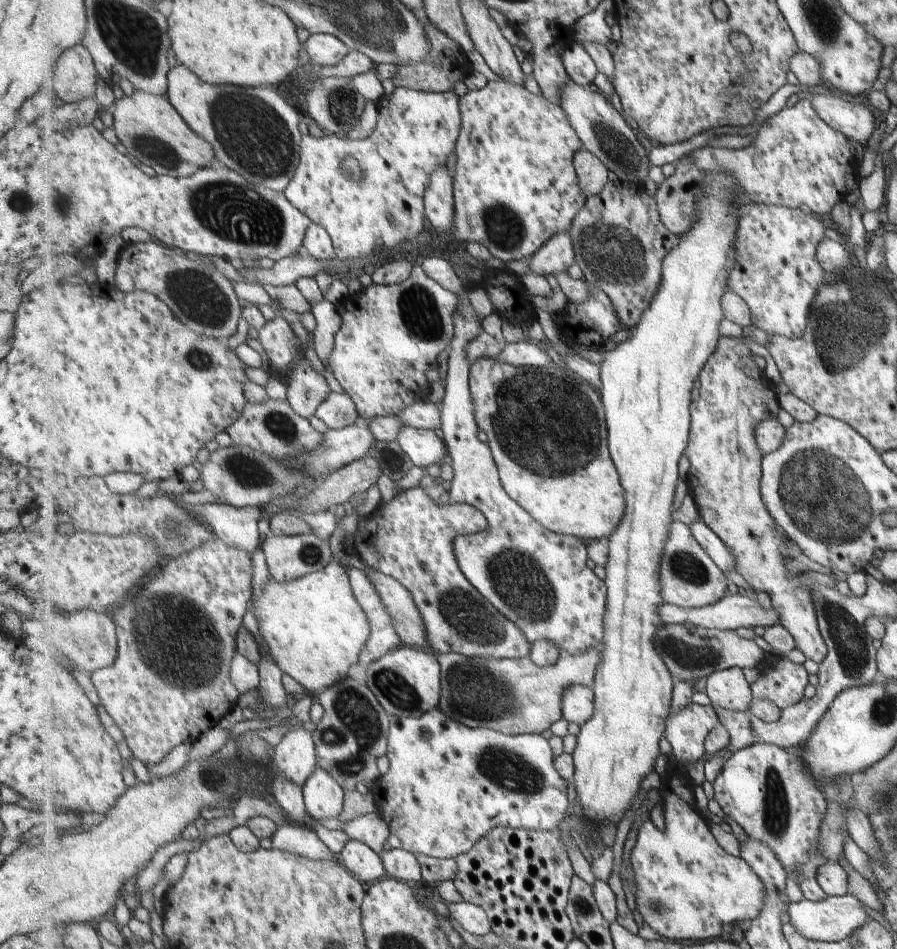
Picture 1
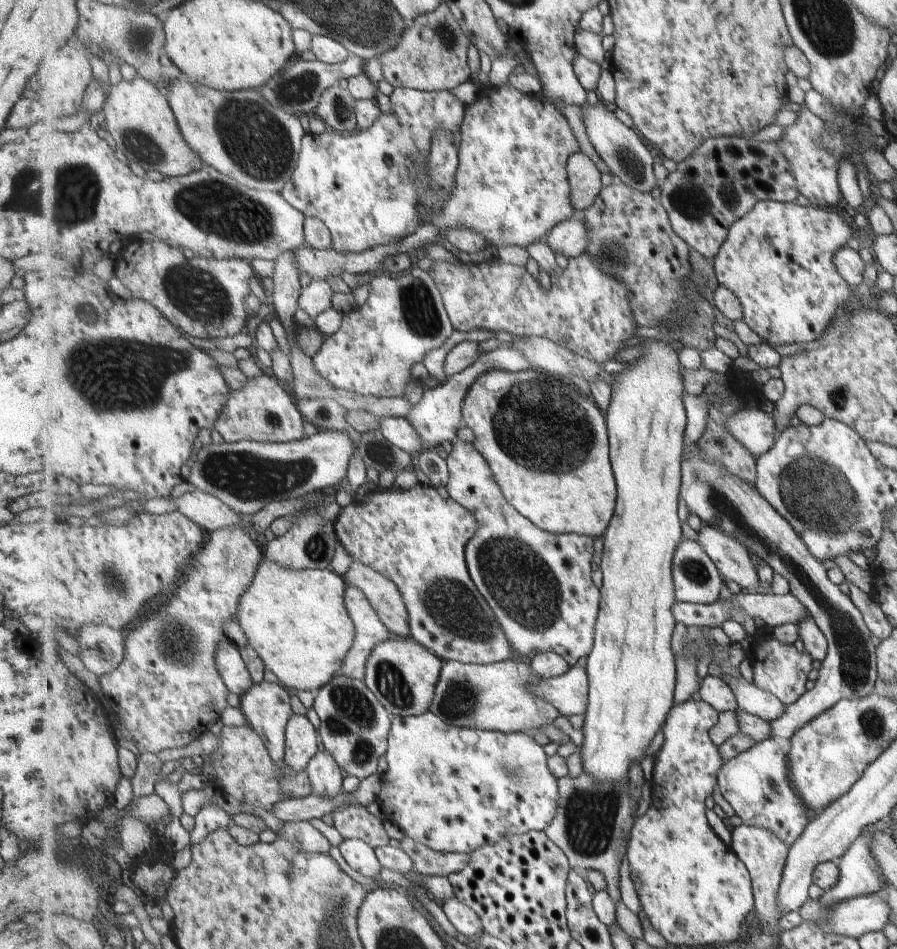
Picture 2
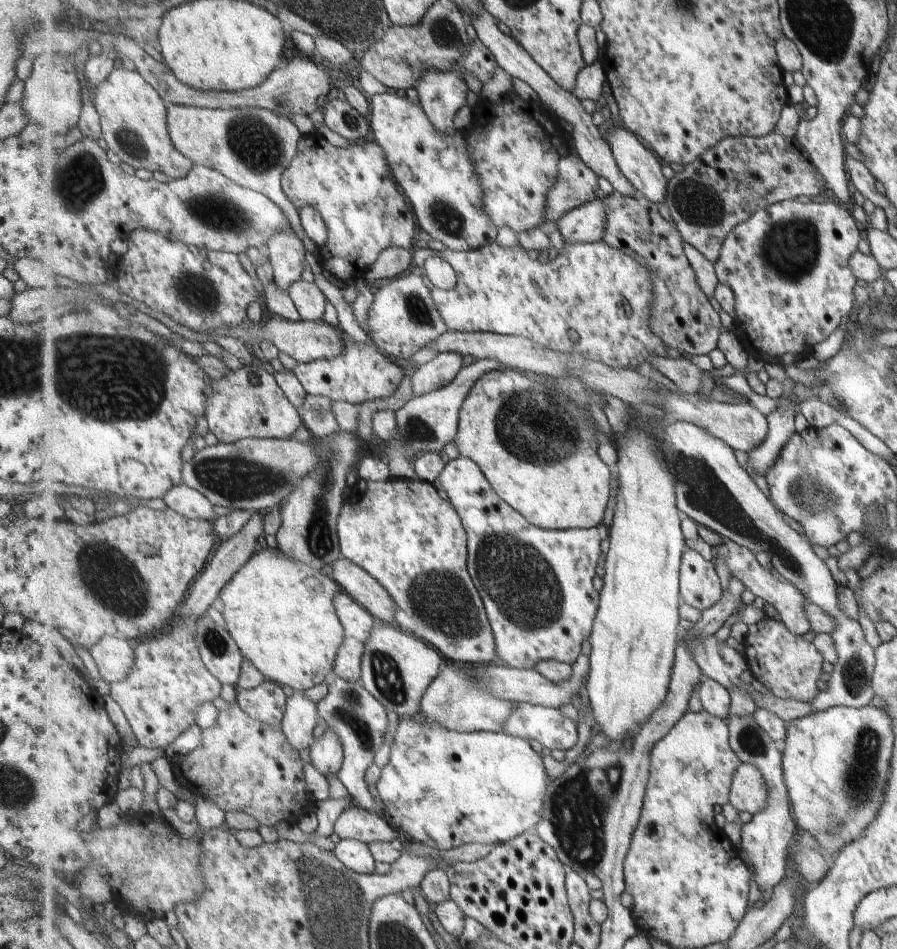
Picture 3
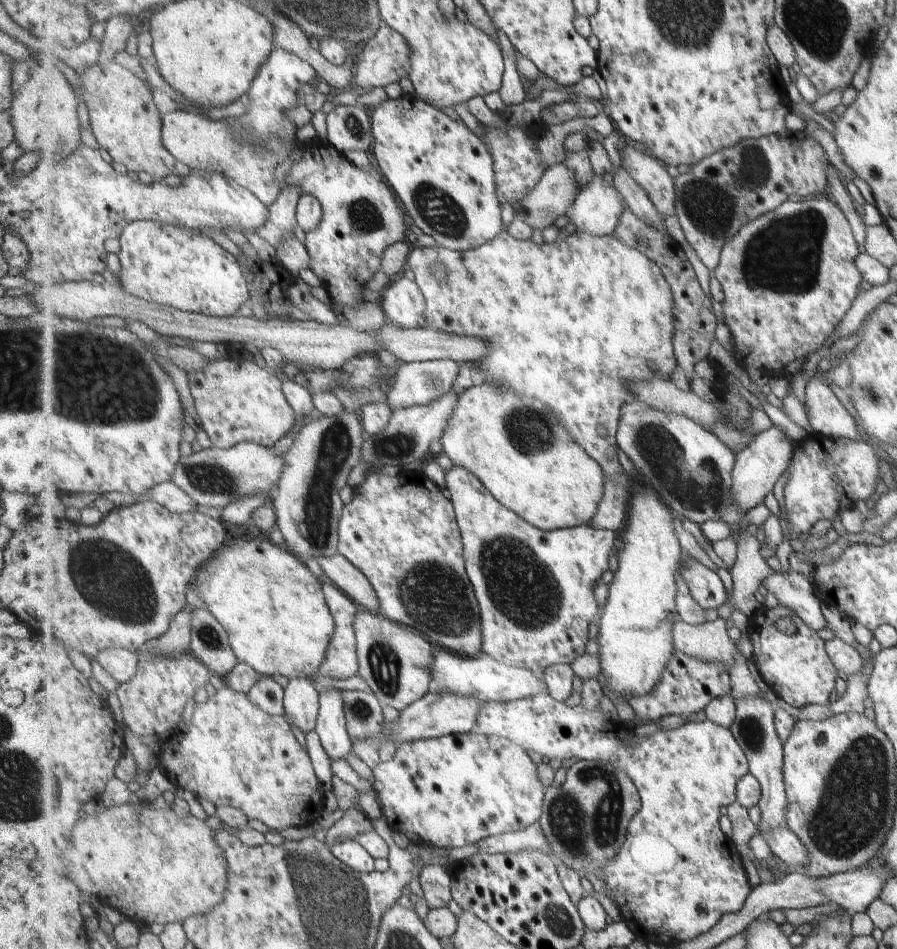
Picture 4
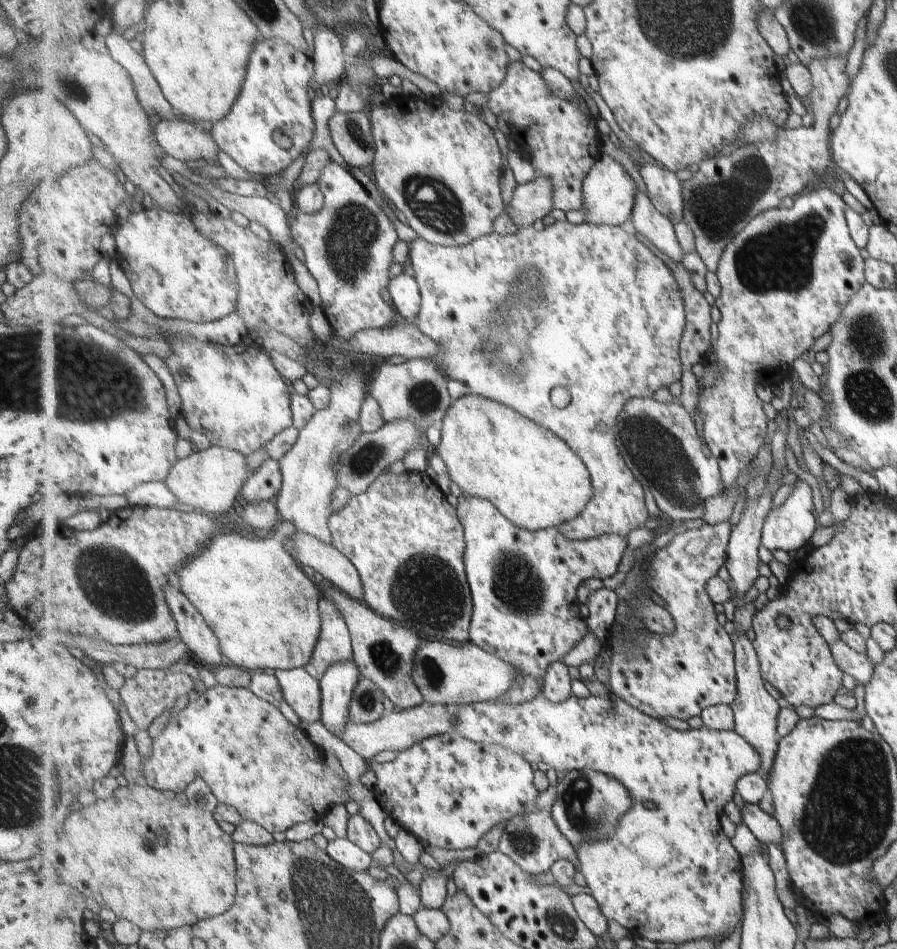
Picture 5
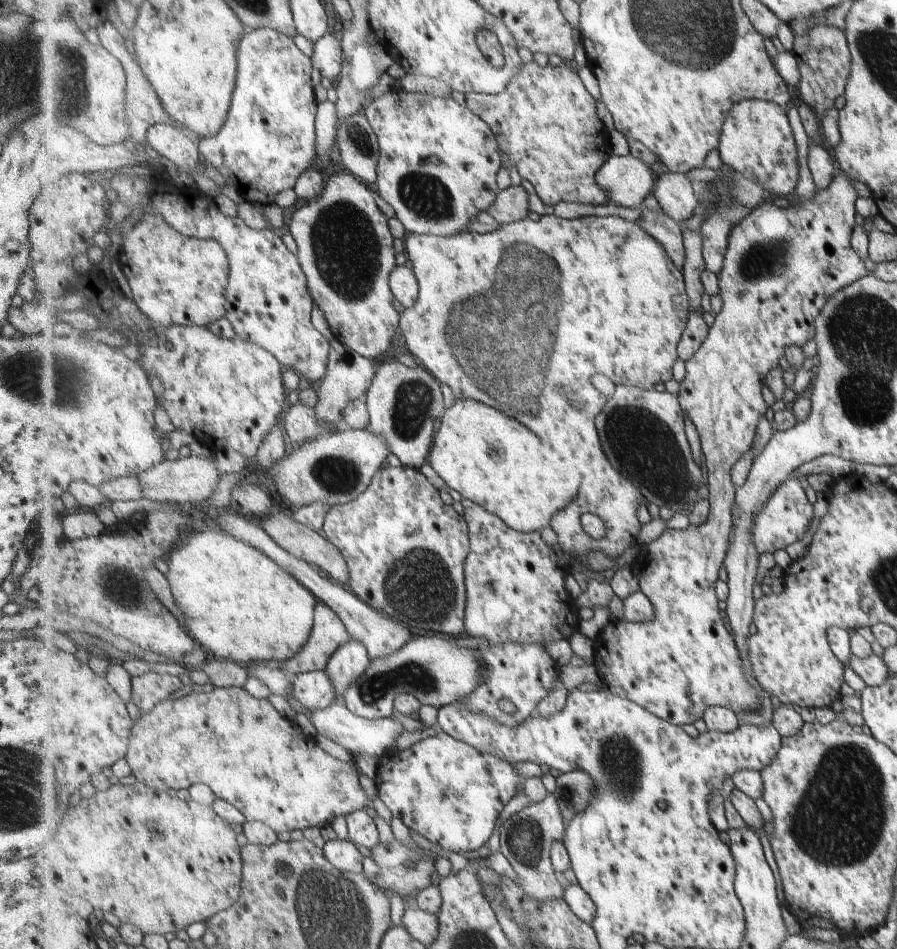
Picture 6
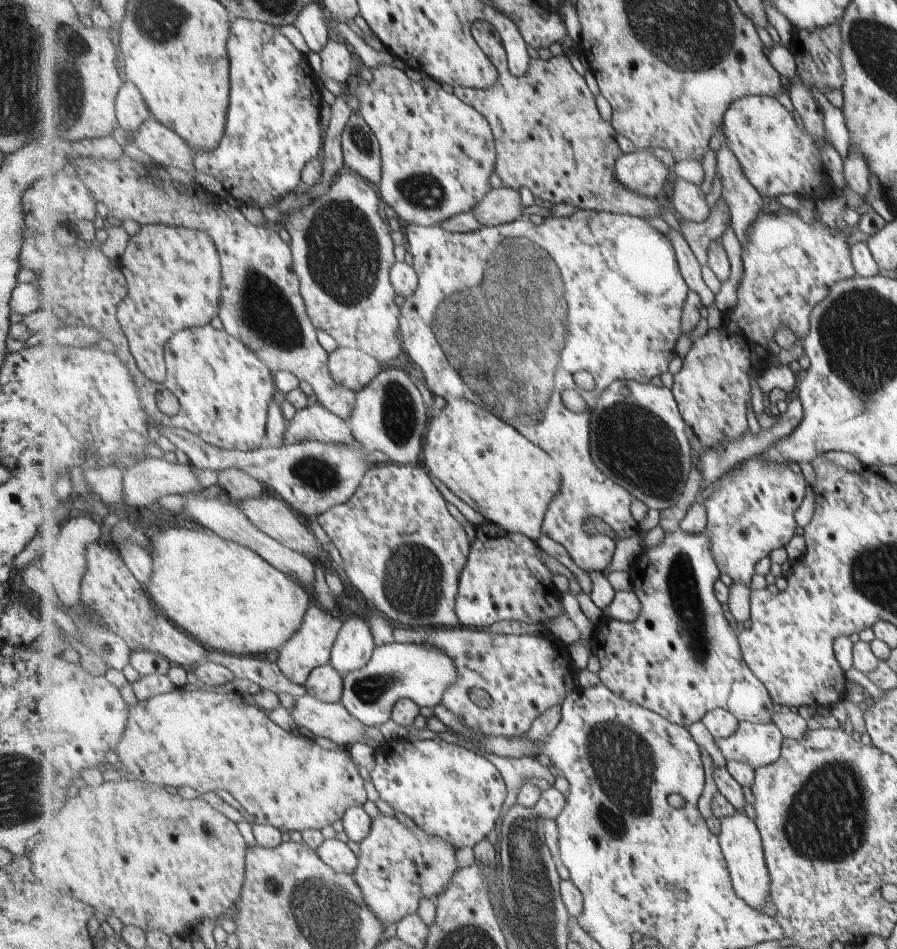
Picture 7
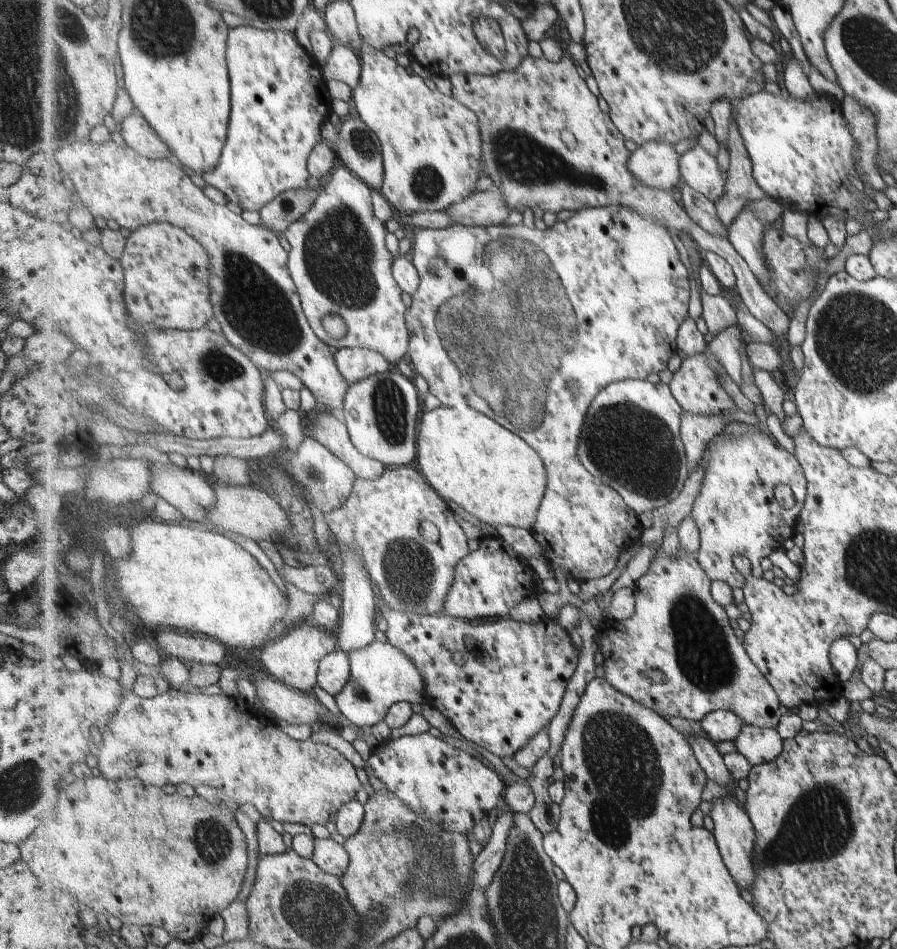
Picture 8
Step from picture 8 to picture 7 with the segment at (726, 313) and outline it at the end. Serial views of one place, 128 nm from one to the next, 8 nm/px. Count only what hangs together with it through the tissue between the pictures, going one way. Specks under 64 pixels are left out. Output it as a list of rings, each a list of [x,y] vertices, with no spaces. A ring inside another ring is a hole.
[[[671,228],[667,236],[674,242],[678,262],[680,263],[683,277],[686,278],[687,285],[699,294],[705,307],[715,305],[715,294],[705,283],[702,276],[702,265],[699,263],[698,257],[693,253],[684,234]]]

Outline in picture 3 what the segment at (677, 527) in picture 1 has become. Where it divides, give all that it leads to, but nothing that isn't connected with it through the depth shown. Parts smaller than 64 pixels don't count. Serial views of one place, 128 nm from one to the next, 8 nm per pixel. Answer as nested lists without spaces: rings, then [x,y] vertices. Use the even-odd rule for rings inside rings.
[[[686,548],[681,570],[683,603],[704,612],[722,600],[724,590],[714,561],[707,562],[699,552]]]

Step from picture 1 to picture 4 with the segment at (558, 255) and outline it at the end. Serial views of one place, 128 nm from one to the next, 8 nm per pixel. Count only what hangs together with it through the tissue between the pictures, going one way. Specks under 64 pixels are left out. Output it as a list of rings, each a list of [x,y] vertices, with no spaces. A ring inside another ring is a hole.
[[[596,174],[594,179],[581,191],[567,214],[569,221],[573,222],[574,229],[571,230],[598,237],[614,235],[626,205],[625,198],[617,187],[609,186],[602,176]]]

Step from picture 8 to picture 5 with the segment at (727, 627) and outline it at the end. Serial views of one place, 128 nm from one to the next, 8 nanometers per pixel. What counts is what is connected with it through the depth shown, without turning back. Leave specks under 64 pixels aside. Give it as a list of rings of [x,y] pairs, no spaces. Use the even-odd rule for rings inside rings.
[[[816,186],[806,190],[801,195],[794,198],[794,203],[789,208],[774,208],[766,210],[751,220],[749,224],[741,231],[730,244],[726,251],[723,252],[719,266],[717,268],[717,276],[719,277],[722,293],[721,296],[715,300],[715,305],[721,312],[721,318],[718,322],[718,339],[707,353],[704,362],[704,374],[699,378],[699,412],[703,421],[702,436],[707,442],[709,452],[719,460],[719,468],[721,468],[722,484],[725,484],[724,490],[736,490],[738,488],[738,478],[741,476],[743,470],[751,464],[754,456],[761,450],[761,446],[769,439],[771,432],[769,431],[769,416],[765,412],[765,404],[757,392],[757,386],[760,385],[761,374],[765,370],[765,366],[761,366],[761,362],[767,362],[767,366],[791,366],[795,364],[799,357],[803,357],[809,350],[812,350],[813,344],[817,338],[821,338],[823,334],[831,330],[831,326],[841,318],[845,306],[851,302],[851,298],[855,296],[863,288],[866,282],[865,259],[859,250],[858,244],[855,244],[854,238],[850,233],[850,225],[847,222],[846,210],[848,204],[841,194],[837,194],[835,190],[825,186]],[[731,522],[708,525],[694,532],[685,531],[674,536],[669,546],[660,547],[649,568],[647,580],[659,600],[675,620],[673,634],[660,635],[642,627],[616,627],[608,640],[611,653],[609,683],[611,691],[620,699],[625,699],[641,712],[655,718],[679,718],[687,720],[700,715],[705,708],[715,704],[729,704],[737,698],[738,669],[736,668],[736,648],[733,634],[729,634],[722,625],[722,617],[717,613],[715,603],[707,594],[705,584],[717,576],[723,568],[728,555],[731,536]]]

